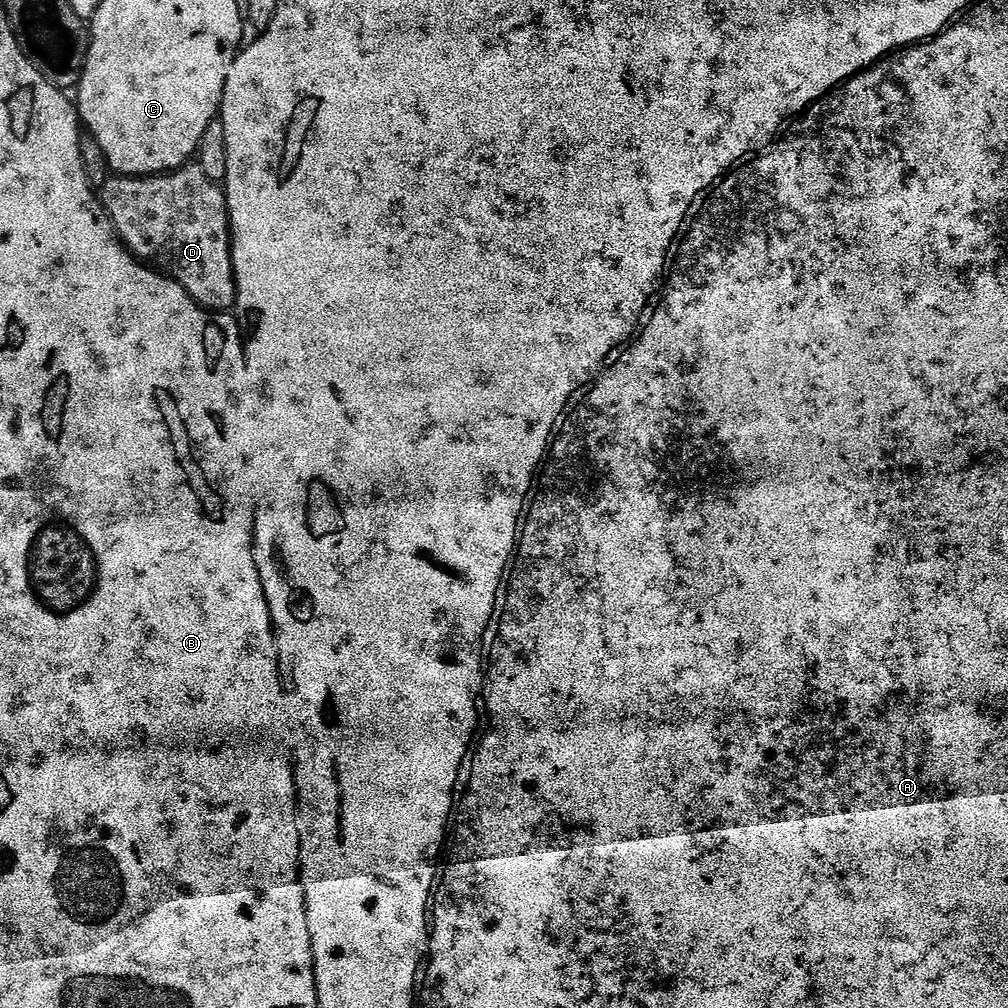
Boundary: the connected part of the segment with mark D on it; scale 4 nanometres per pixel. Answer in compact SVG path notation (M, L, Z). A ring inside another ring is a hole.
M197 162L175 168L159 176L109 175L104 185L99 185L98 195L108 217L120 236L124 247L137 260L155 265L165 276L171 276L212 312L228 312L236 306L236 275L232 265L232 227L228 217L228 200L224 189L208 177L208 172Z

